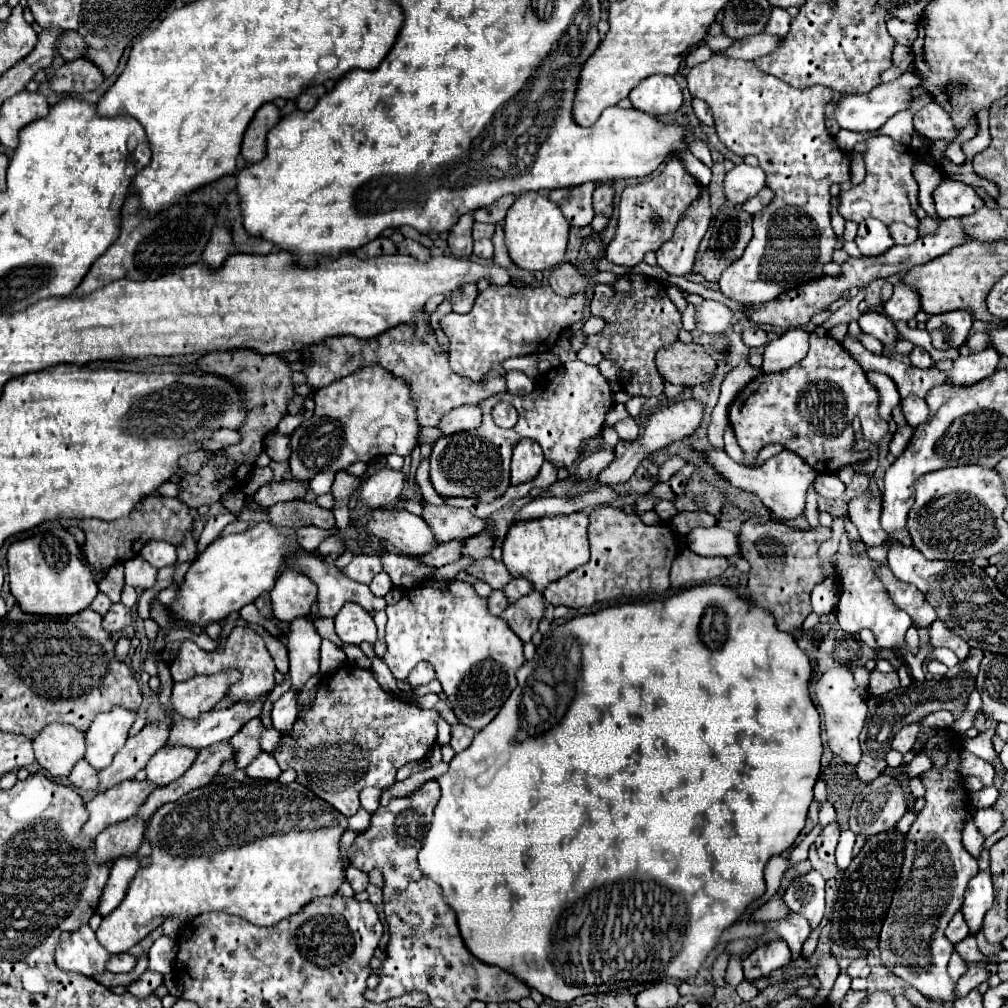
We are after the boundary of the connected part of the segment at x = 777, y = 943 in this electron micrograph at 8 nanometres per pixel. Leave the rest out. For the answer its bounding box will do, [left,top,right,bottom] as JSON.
[744,940,790,982]

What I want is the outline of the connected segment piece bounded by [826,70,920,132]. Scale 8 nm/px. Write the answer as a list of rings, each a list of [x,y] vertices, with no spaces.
[[[908,70],[904,72],[900,78],[896,78],[894,82],[888,82],[888,84],[880,84],[876,86],[872,92],[868,94],[860,94],[860,96],[842,96],[842,102],[840,104],[828,104],[826,106],[826,116],[834,114],[836,122],[844,128],[844,130],[850,130],[850,132],[868,132],[868,130],[878,130],[884,126],[884,122],[894,116],[896,112],[900,110],[906,110],[908,108],[908,102],[914,98],[912,90],[916,90],[920,86],[920,76],[916,74],[916,70]]]

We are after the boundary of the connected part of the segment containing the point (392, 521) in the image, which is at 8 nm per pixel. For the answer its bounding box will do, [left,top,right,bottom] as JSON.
[366,510,436,556]

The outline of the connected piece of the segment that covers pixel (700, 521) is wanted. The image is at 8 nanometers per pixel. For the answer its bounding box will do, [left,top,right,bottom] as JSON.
[672,512,716,534]

